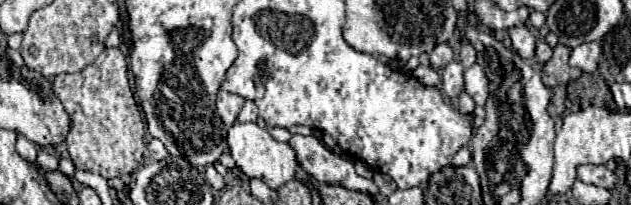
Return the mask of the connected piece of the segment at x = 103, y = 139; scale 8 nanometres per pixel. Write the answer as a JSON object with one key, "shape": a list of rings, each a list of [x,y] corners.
{"shape":[[[107,47],[95,63],[79,73],[57,75],[53,91],[71,115],[71,131],[65,143],[77,169],[111,179],[133,173],[141,165],[147,129],[131,91],[125,55],[119,49]]]}

